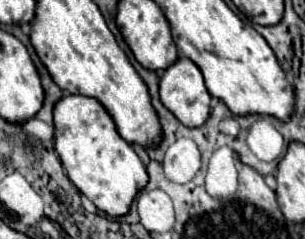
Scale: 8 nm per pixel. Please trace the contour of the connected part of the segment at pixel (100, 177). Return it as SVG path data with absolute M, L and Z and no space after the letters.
M69 95L57 103L53 117L55 149L71 183L109 217L127 215L137 193L147 187L149 175L133 147L121 139L107 109L93 97Z

